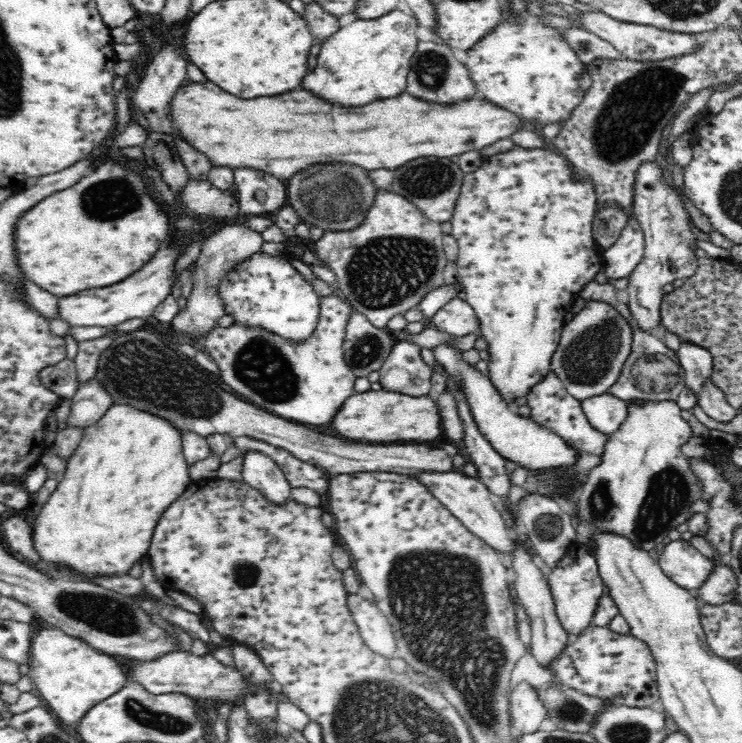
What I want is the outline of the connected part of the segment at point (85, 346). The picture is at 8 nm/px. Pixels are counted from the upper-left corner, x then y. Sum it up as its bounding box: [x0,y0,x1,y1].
[74,332,113,384]

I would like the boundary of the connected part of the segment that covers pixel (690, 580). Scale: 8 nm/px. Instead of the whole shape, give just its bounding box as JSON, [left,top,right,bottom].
[655,541,712,592]

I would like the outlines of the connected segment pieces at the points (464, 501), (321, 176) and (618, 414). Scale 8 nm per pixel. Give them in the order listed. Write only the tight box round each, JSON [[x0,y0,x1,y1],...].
[[412,471,516,554],[285,163,376,232],[580,392,628,437]]

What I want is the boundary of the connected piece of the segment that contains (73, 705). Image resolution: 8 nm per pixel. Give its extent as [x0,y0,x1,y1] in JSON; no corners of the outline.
[29,626,128,726]

